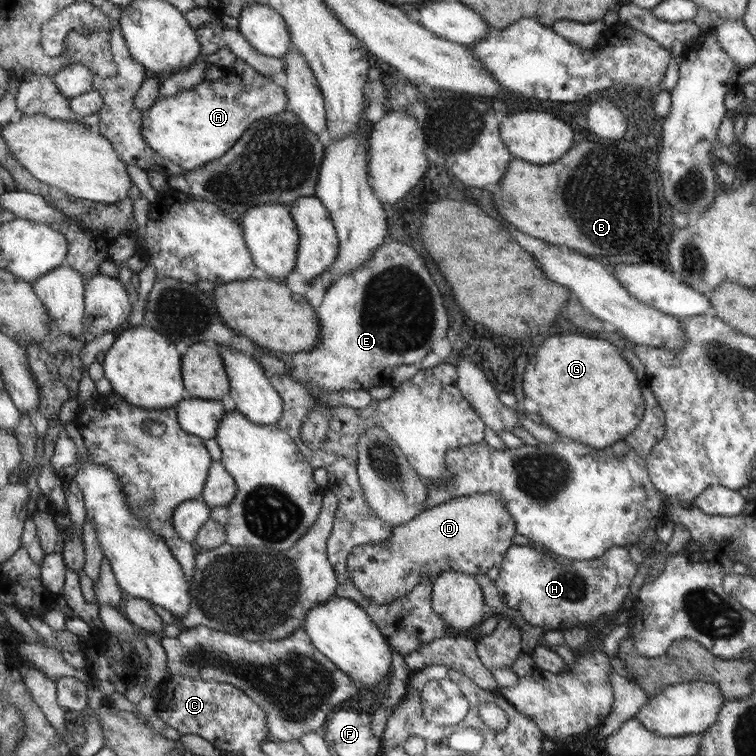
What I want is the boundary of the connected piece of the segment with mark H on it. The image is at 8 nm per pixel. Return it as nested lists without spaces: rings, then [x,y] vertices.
[[[512,543],[499,566],[495,585],[502,600],[518,610],[528,624],[563,630],[610,615],[616,612],[616,606],[620,610],[634,576],[636,566],[630,560],[628,547],[613,546],[599,559],[570,560],[570,564],[564,564],[533,547]]]

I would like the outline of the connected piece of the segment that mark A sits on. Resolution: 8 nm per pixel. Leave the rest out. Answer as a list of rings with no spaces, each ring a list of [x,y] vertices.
[[[236,58],[234,65],[223,68],[223,71],[224,78],[205,78],[194,88],[179,92],[176,96],[162,96],[156,99],[148,110],[141,112],[141,135],[149,148],[176,166],[191,171],[222,157],[242,138],[243,132],[248,130],[253,122],[285,111],[287,93],[274,83],[272,77],[256,71],[241,58]]]

